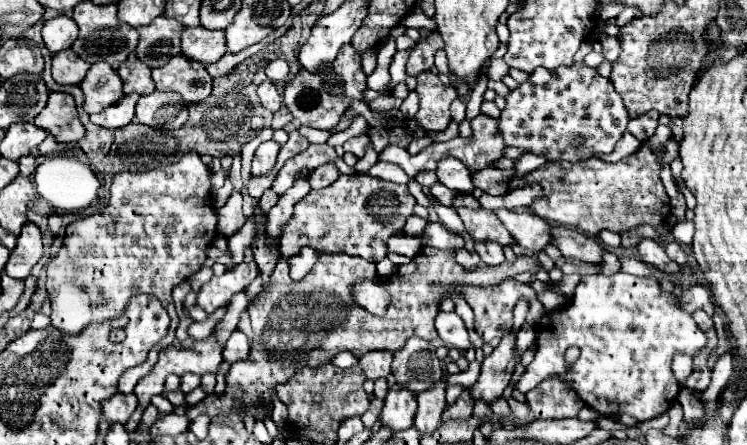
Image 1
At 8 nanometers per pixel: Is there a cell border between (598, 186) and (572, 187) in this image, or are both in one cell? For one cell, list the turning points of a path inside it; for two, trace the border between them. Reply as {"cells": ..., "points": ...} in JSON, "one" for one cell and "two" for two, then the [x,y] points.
{"cells":"one","points":[[585,186]]}

